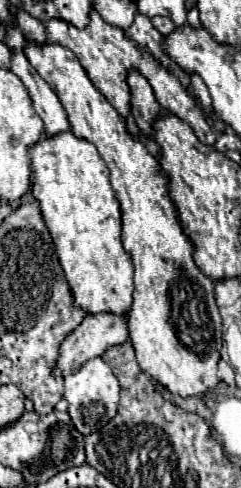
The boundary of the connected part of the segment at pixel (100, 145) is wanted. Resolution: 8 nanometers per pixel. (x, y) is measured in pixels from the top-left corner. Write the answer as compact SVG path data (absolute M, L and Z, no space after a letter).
M28 43L24 47L24 53L30 59L30 65L58 95L64 111L68 113L72 133L94 143L100 157L110 169L110 185L116 193L116 199L120 201L122 211L122 245L134 263L134 293L132 307L128 311L128 331L140 369L172 393L178 393L180 397L200 397L202 393L218 385L216 363L220 359L222 349L222 319L214 301L214 281L206 277L192 259L194 247L182 231L176 207L168 197L168 181L160 171L156 157L148 153L148 149L140 143L138 137L128 133L126 119L92 85L78 57L70 49L54 43Z

